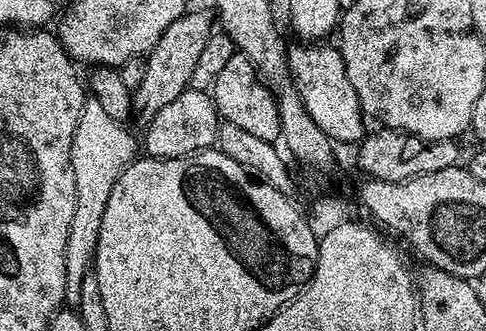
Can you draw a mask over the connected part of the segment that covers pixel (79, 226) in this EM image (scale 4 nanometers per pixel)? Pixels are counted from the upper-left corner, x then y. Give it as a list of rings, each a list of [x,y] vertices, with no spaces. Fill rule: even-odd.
[[[88,97],[81,120],[77,120],[71,149],[75,207],[73,224],[69,224],[69,240],[65,244],[65,302],[71,308],[78,307],[81,283],[93,268],[97,236],[101,236],[101,220],[105,216],[105,204],[109,204],[109,192],[113,192],[113,184],[117,184],[121,172],[125,172],[127,165],[137,157],[137,138],[127,128],[124,123],[113,120],[113,116],[108,116],[93,97]]]

